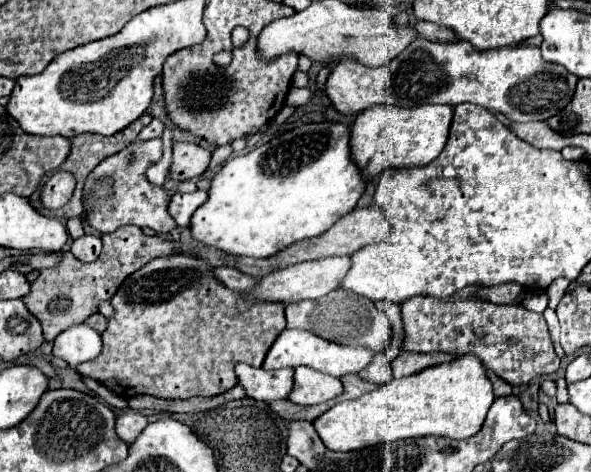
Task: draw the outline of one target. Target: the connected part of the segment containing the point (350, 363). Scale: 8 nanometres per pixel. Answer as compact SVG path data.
M282 330L280 336L274 340L272 348L266 354L266 360L262 364L264 370L276 370L276 368L296 368L296 366L308 366L314 368L318 372L324 372L328 376L344 376L344 374L356 374L362 368L366 368L370 364L370 360L376 354L370 352L364 346L338 346L334 342L328 342L324 338L318 338L312 332L306 330Z

